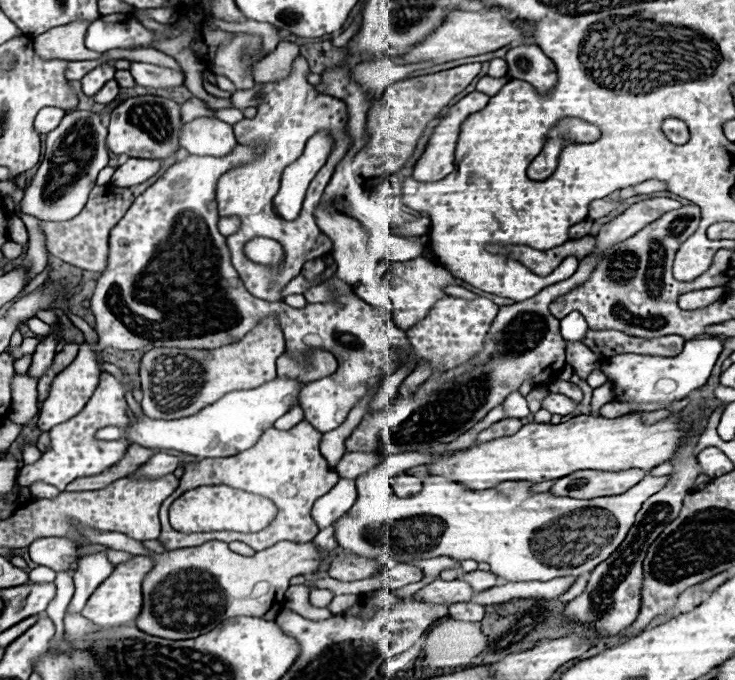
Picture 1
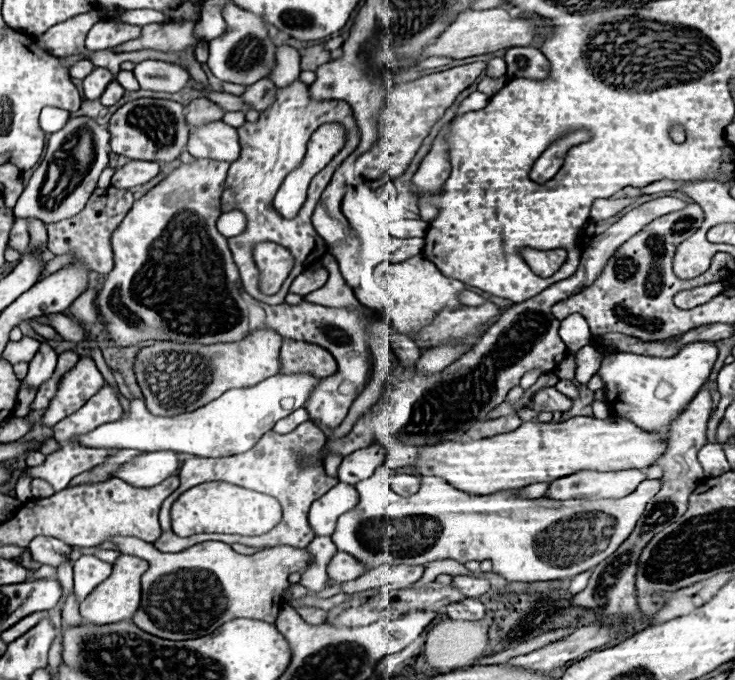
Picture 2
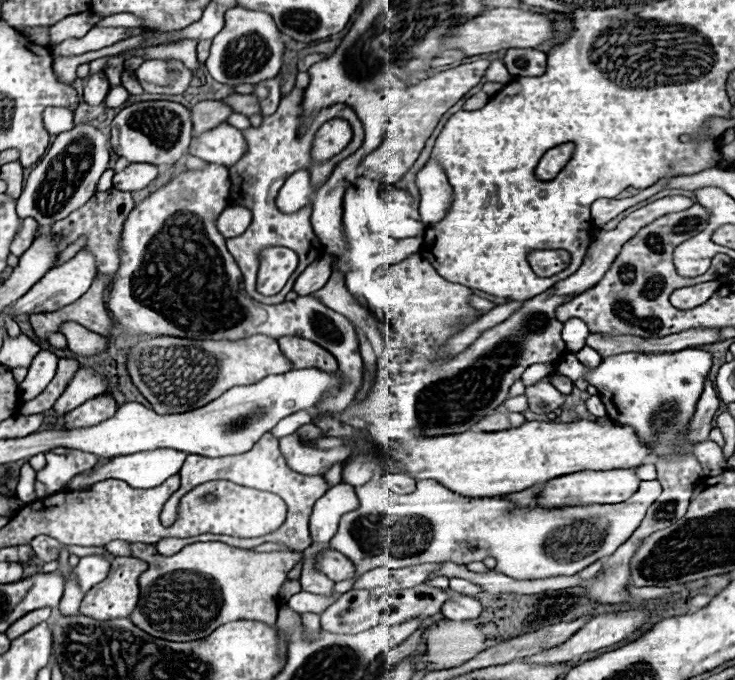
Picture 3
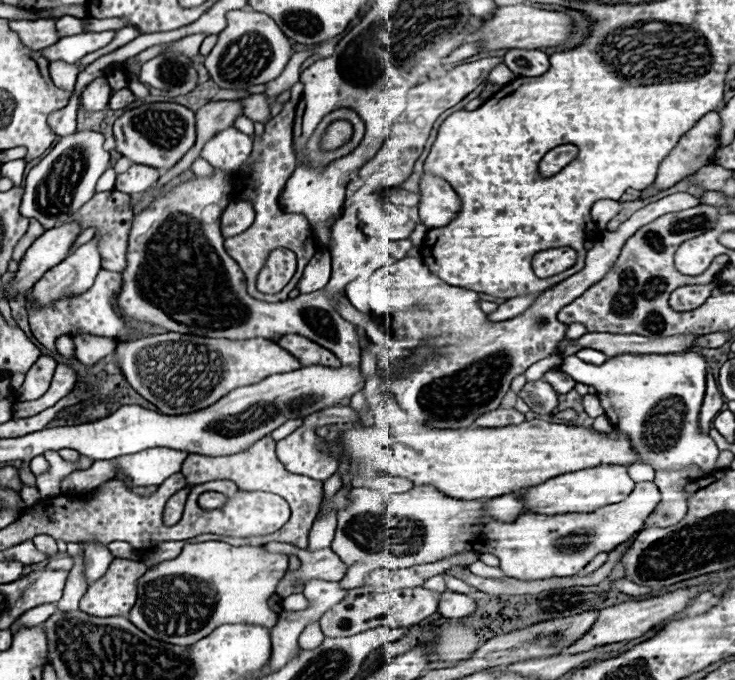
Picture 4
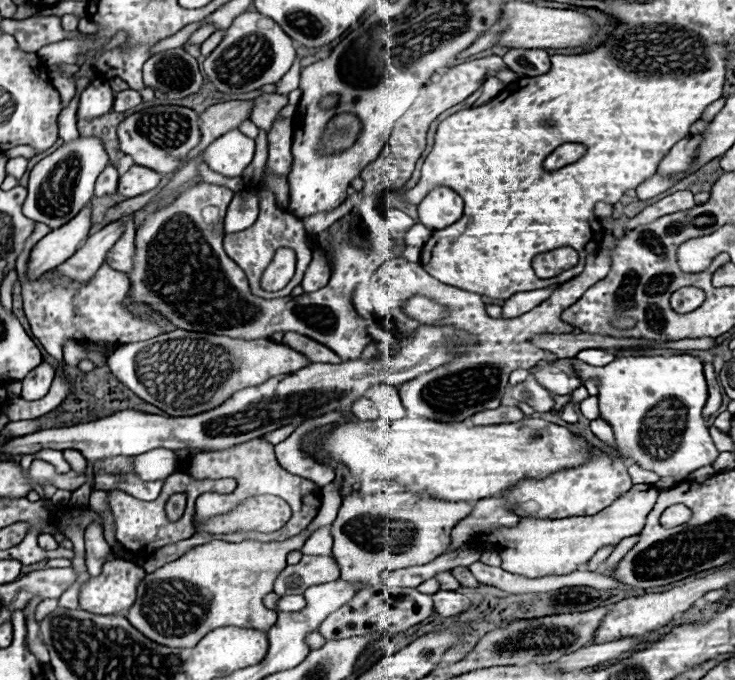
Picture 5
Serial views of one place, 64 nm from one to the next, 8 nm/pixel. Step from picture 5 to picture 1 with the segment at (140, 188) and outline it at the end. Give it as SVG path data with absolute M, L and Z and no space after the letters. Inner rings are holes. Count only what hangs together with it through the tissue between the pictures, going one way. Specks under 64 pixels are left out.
M128 158L126 164L116 168L110 184L118 186L118 188L130 188L130 186L146 182L158 170L160 170L158 160L132 160L132 158Z

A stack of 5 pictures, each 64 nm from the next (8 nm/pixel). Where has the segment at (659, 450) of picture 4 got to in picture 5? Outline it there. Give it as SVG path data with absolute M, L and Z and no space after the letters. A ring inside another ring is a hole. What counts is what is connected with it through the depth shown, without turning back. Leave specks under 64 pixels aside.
M628 356L610 362L608 366L596 368L576 360L576 368L582 370L582 378L598 378L600 382L600 418L612 426L618 450L624 458L634 460L644 470L656 472L660 478L688 478L694 470L714 464L718 450L710 438L702 408L706 404L706 380L702 362L696 356Z

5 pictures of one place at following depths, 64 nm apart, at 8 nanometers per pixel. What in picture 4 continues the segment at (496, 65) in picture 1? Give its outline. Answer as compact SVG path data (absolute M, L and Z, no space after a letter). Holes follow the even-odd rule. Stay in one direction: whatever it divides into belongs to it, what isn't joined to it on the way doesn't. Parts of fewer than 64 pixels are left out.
M498 64L492 72L490 72L490 76L488 76L488 80L492 80L492 82L496 82L496 84L509 84L512 82L517 76L508 70L504 64Z

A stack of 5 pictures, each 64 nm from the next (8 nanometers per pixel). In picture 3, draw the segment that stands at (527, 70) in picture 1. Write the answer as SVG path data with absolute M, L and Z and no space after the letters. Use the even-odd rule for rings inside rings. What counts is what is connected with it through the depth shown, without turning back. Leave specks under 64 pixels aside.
M534 48L508 50L504 64L512 76L542 76L546 72L546 54Z

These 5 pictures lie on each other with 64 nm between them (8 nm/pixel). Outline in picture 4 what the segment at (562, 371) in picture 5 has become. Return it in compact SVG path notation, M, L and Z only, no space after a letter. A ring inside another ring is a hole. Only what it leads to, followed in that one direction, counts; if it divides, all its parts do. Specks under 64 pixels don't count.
M552 368L552 370L548 370L544 376L542 376L542 380L546 380L558 394L568 394L570 390L574 390L574 386L576 386L576 380L572 380L566 372L562 372L560 368Z

